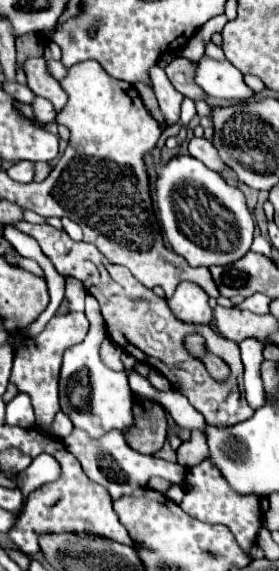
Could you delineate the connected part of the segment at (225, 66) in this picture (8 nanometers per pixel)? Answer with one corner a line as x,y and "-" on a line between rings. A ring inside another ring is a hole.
207,55
199,61
195,81
207,95
227,101
251,101
255,95
243,81
241,71
237,71
229,61
215,61

